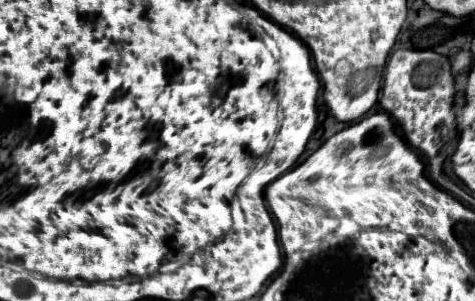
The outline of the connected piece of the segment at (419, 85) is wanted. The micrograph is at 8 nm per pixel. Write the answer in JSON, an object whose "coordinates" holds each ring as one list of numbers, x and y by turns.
{"coordinates":[[397,49,385,65,379,105,401,127,407,143,433,159,441,153,443,131,441,125,453,117,455,77,451,75,449,59,429,49]]}

